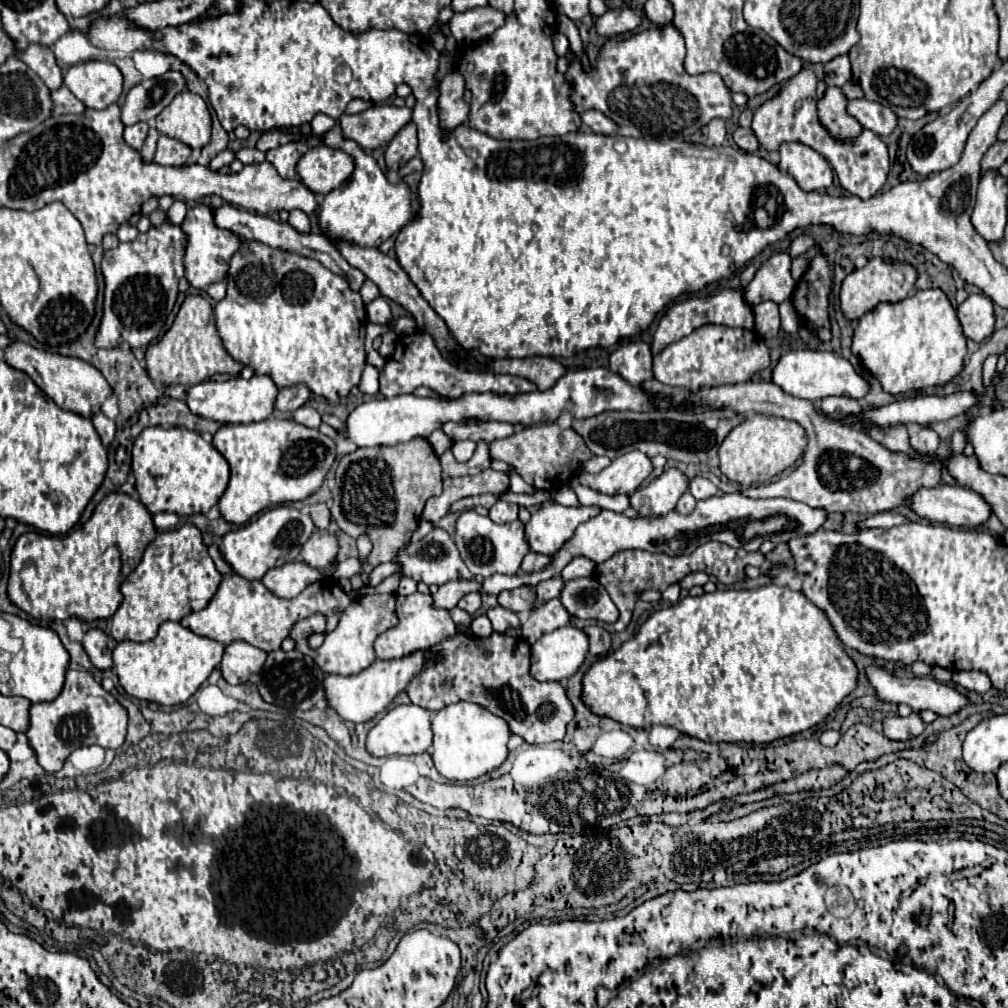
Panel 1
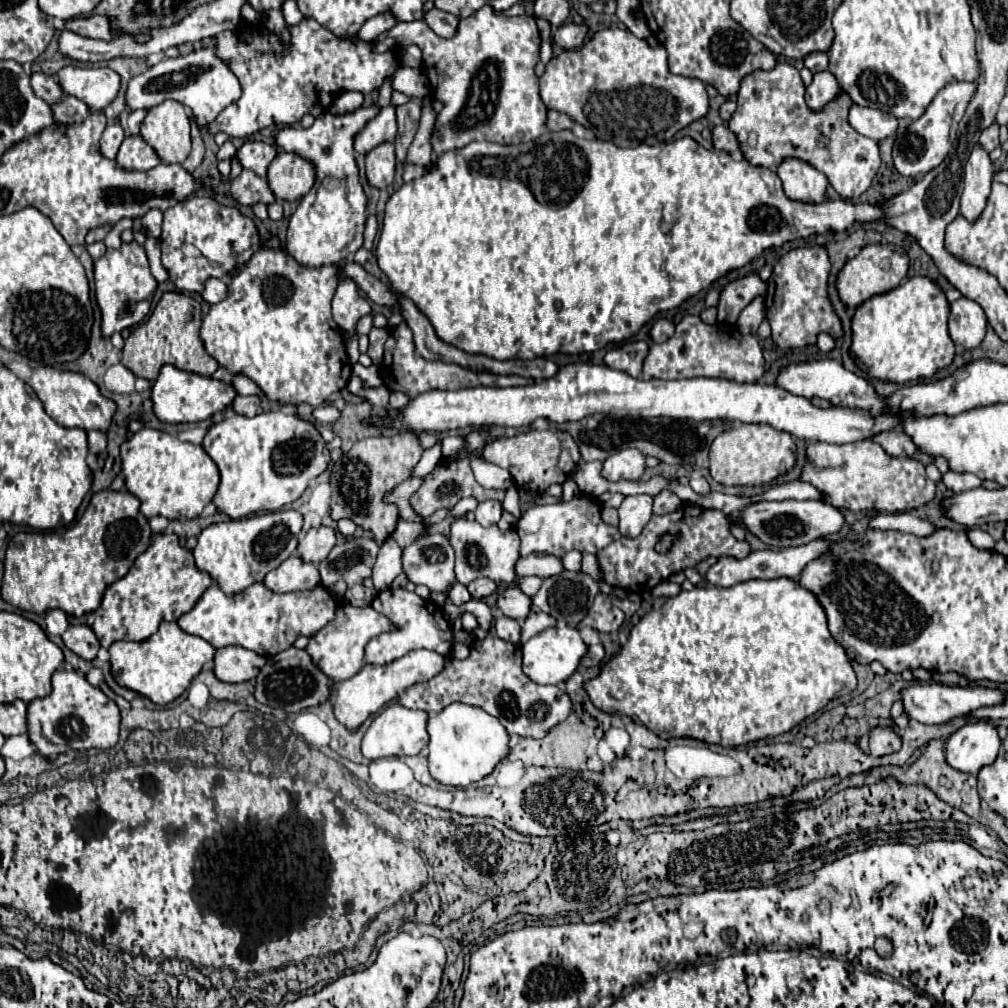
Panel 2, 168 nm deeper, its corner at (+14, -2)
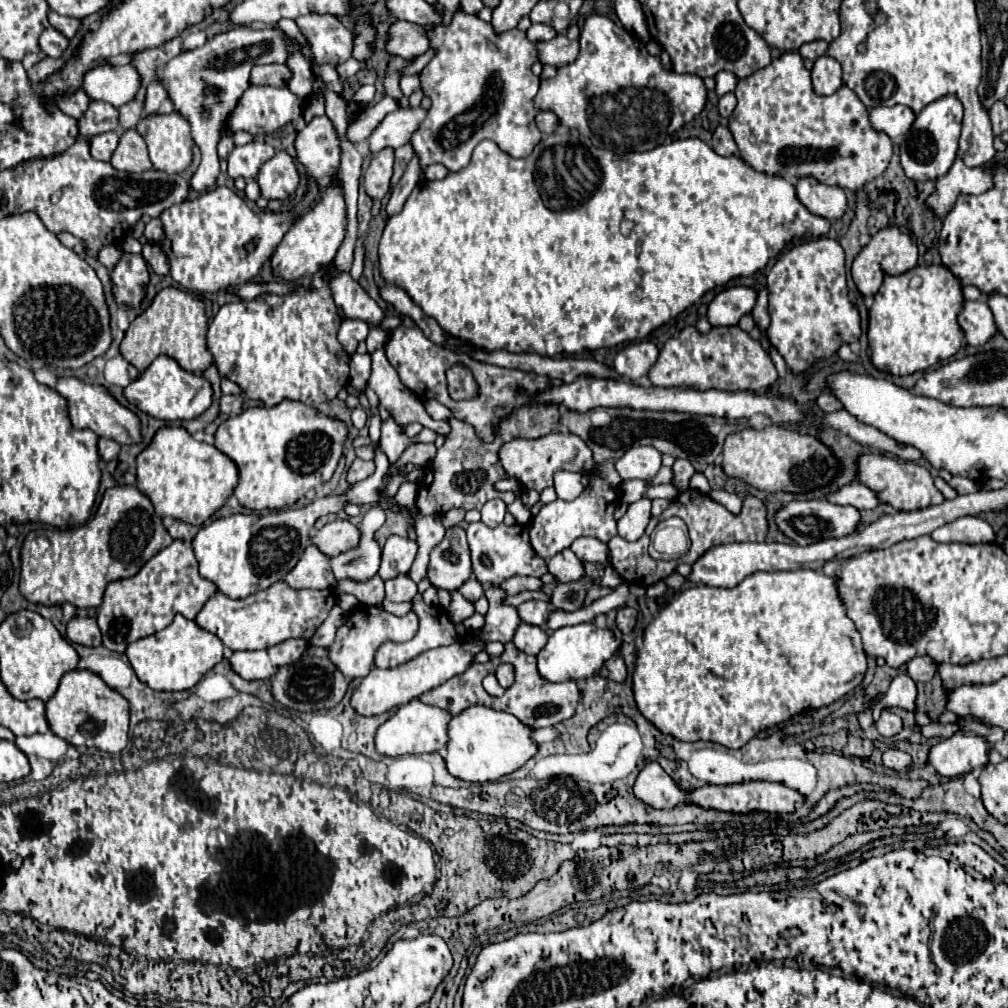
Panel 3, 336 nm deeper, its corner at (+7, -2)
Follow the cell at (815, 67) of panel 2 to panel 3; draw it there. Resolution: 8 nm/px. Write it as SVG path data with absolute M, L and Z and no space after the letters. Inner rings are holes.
M816 40L816 42L806 42L804 46L800 46L798 54L800 54L802 58L816 60L818 56L826 54L826 50L828 50L828 42L824 42L824 40Z

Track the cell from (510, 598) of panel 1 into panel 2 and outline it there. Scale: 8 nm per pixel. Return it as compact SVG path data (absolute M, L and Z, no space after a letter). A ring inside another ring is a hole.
M509 586L509 588L503 588L503 590L499 592L499 596L497 596L497 608L499 608L505 616L521 622L521 620L525 620L527 614L529 614L531 598L525 596L517 586Z

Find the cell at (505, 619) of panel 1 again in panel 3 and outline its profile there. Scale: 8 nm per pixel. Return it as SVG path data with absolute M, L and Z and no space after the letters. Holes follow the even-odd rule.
M520 624L516 634L514 634L514 644L518 650L526 652L526 654L538 654L544 646L546 646L548 634L540 628L540 626L532 626L532 624Z

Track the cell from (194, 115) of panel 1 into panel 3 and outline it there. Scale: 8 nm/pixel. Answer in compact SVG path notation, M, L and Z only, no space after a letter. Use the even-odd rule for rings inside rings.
M176 112L146 116L136 126L144 138L152 162L152 170L166 174L180 174L192 162L190 124Z

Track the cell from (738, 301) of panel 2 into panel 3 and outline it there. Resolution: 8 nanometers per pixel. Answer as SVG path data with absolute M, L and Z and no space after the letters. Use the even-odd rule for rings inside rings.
M728 288L722 290L708 306L708 322L712 326L734 326L756 304L756 292L752 288Z

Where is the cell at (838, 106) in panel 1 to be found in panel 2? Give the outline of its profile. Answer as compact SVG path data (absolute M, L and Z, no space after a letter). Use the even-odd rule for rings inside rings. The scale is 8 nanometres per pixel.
M819 72L813 76L813 84L805 92L805 102L811 110L823 110L837 94L839 94L839 84L831 72Z

